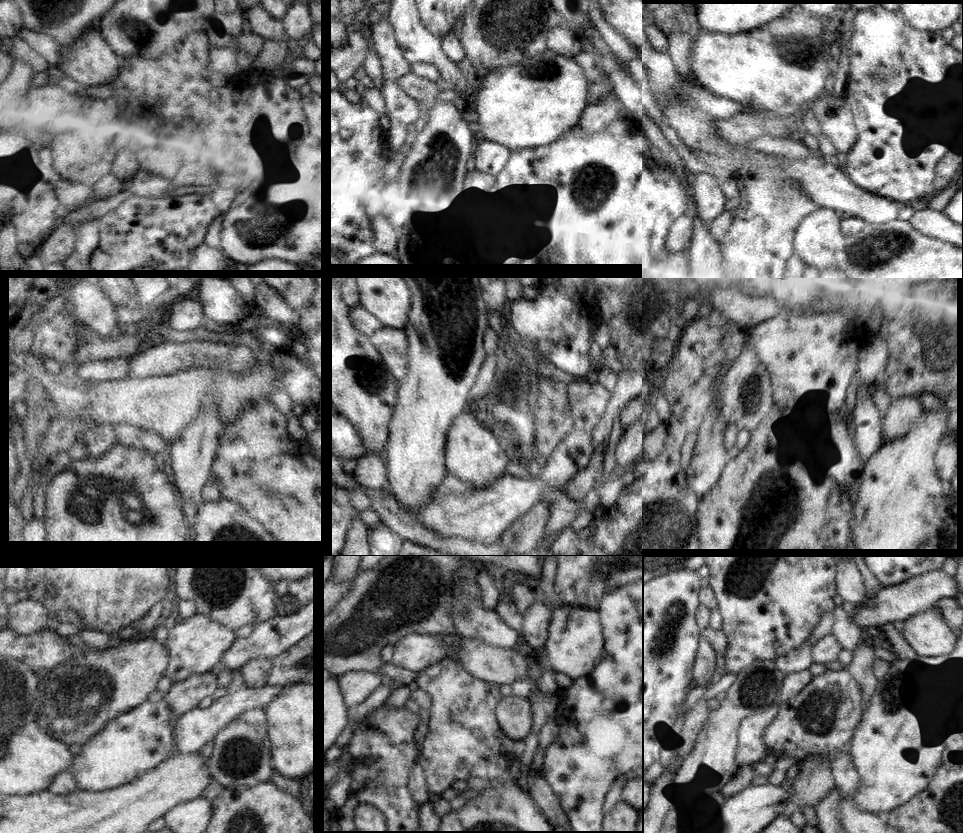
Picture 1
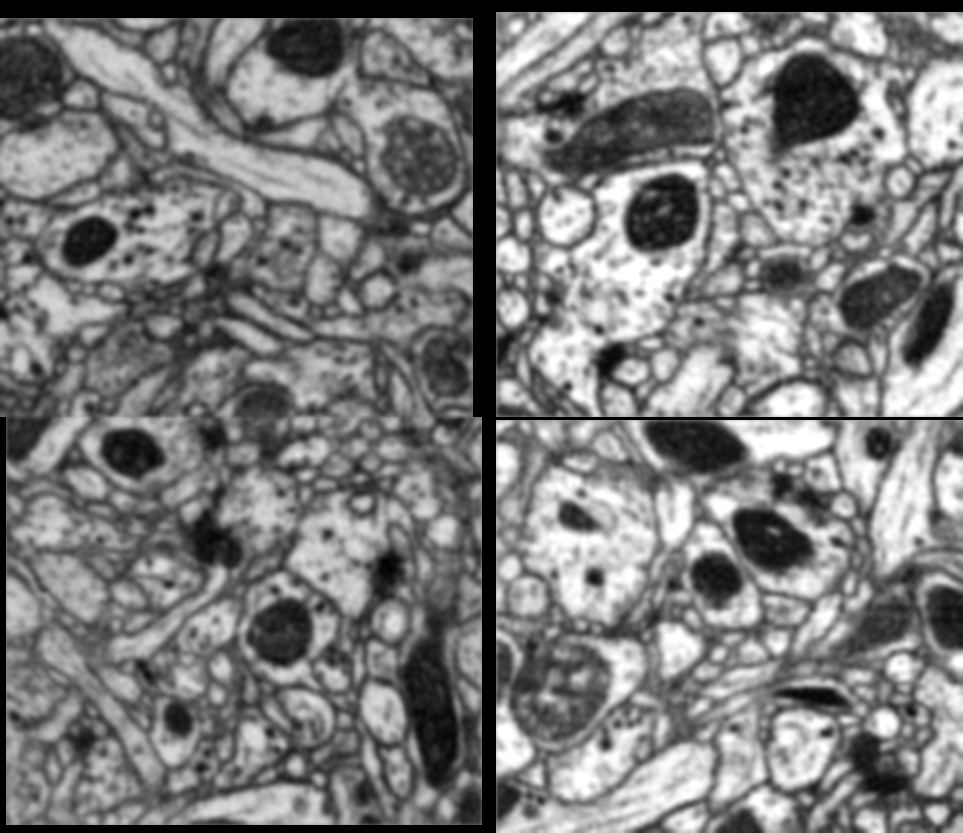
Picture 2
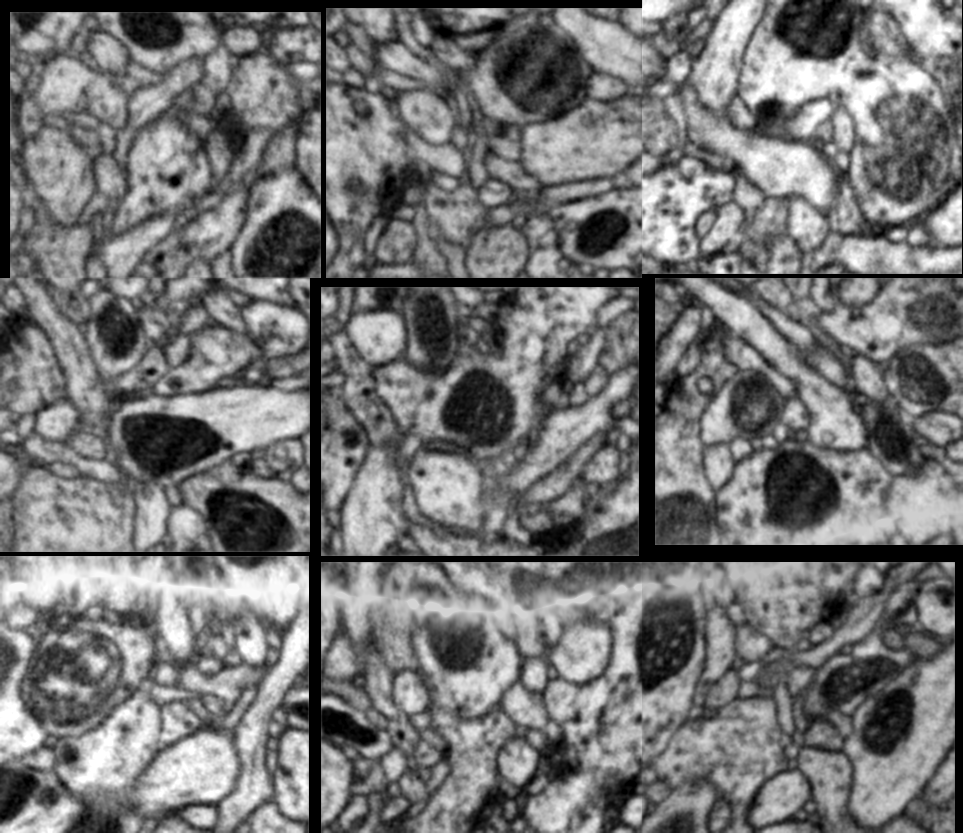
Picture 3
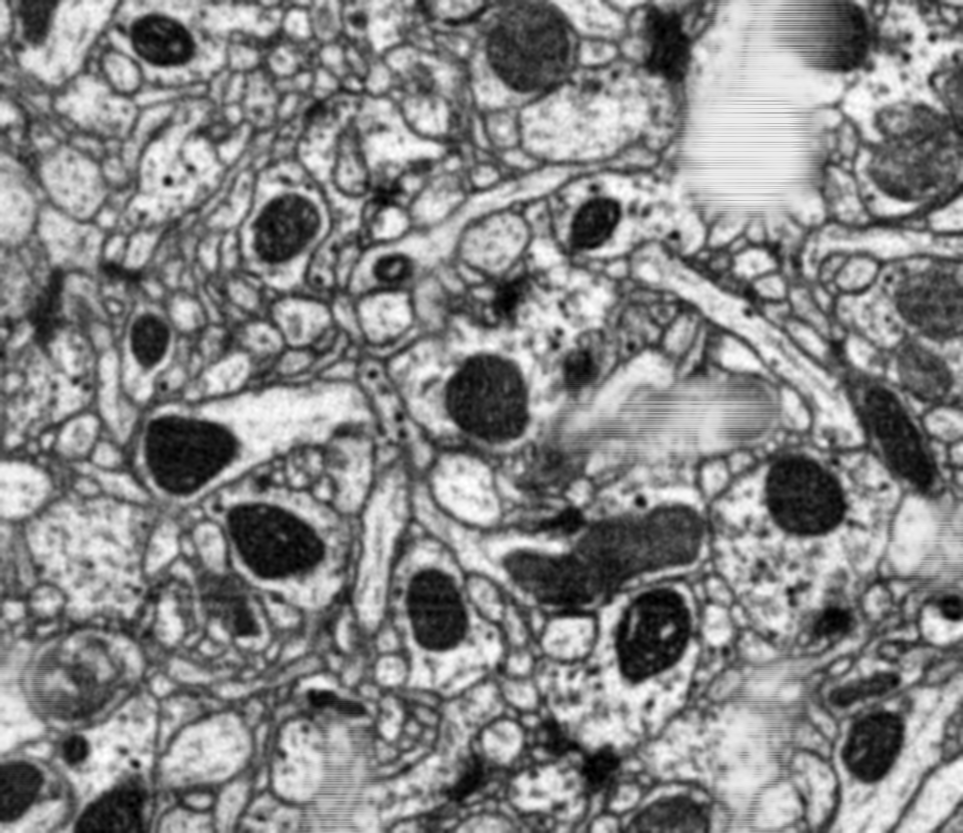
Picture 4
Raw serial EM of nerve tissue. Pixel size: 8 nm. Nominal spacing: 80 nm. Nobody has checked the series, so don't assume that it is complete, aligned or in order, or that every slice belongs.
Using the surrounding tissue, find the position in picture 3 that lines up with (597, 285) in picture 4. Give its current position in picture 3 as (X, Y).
(589, 293)

